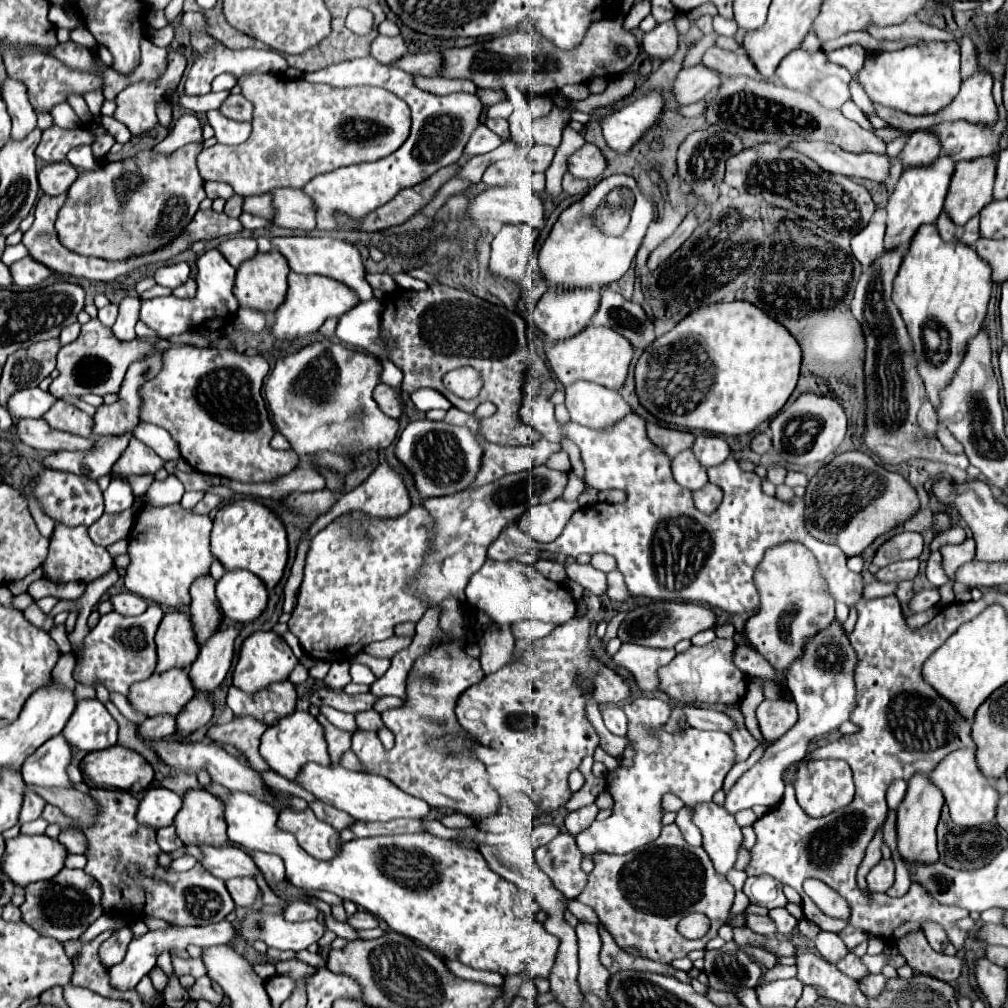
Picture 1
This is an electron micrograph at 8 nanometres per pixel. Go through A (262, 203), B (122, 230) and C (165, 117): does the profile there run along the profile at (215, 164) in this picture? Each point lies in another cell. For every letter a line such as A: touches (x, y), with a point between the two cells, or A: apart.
A: touches (255, 194)
B: touches (197, 167)
C: apart

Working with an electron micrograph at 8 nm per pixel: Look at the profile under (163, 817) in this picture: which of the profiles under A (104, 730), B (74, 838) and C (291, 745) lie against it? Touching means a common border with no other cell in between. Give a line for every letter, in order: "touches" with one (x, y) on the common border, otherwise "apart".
A: apart
B: apart
C: apart

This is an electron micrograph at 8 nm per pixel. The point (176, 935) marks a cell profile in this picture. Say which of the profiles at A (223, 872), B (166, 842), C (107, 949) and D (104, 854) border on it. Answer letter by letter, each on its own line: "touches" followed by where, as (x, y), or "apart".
A: apart
B: apart
C: touches (125, 954)
D: touches (196, 925)

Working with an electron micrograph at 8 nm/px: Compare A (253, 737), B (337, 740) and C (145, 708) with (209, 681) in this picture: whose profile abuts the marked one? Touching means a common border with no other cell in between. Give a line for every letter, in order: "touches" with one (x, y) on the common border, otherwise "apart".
A: apart
B: apart
C: touches (190, 680)

